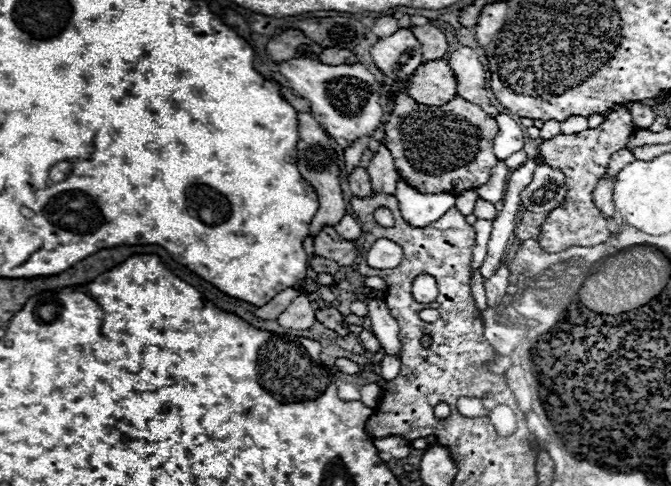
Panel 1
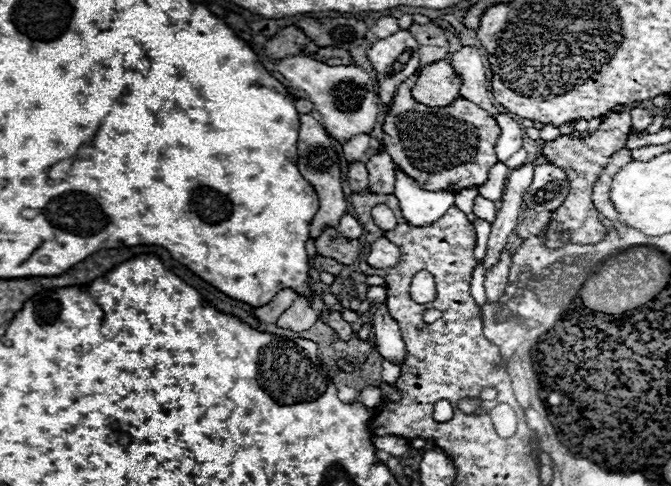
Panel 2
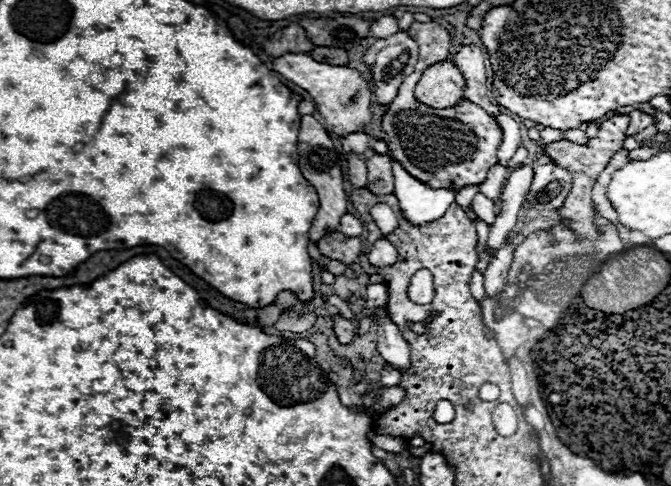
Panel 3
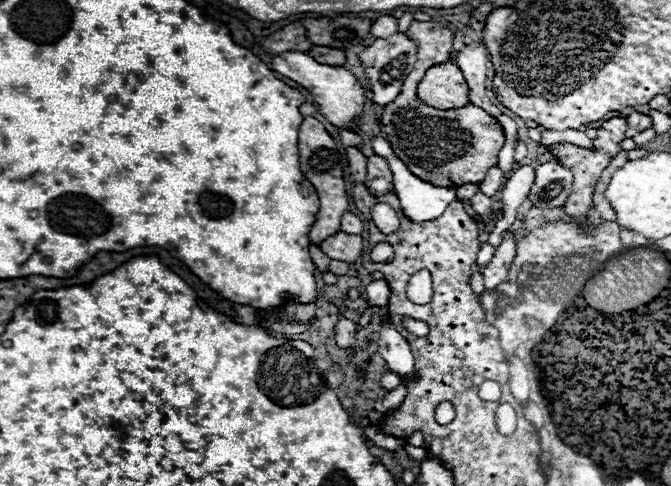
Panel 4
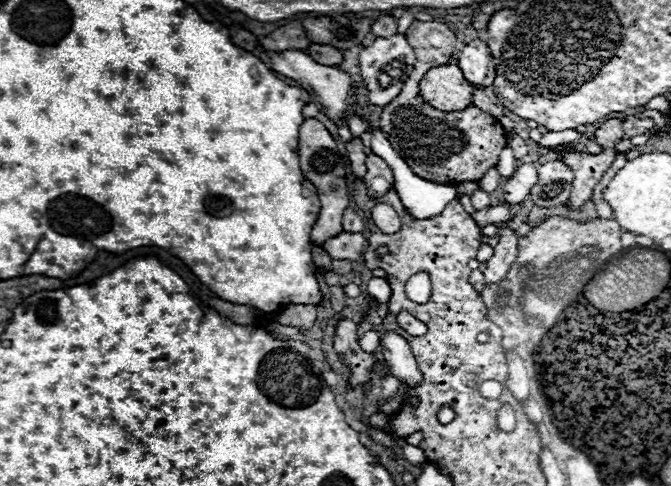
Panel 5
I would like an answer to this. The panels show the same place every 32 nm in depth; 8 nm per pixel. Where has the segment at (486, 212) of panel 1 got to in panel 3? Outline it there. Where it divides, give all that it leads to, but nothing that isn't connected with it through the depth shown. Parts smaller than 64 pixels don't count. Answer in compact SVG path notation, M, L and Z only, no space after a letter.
M478 192L478 194L474 196L474 200L472 200L472 210L476 212L476 216L478 216L480 220L484 220L484 222L488 222L488 224L492 224L494 218L496 218L494 200L486 198L486 196L480 194L480 192Z

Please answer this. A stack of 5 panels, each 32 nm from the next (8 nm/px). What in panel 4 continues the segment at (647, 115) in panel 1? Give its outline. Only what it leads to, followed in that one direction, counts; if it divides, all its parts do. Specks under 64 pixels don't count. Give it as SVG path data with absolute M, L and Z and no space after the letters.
M634 112L634 114L630 114L630 116L626 118L626 138L636 136L638 132L642 132L642 130L646 130L646 128L650 128L650 126L652 126L650 116L644 116L644 114Z

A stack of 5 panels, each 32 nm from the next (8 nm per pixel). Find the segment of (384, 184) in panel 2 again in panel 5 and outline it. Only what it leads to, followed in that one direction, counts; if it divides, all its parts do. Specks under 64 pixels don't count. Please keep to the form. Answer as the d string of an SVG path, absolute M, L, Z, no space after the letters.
M374 154L366 158L366 166L368 166L368 172L366 172L366 176L364 176L364 182L366 182L366 188L368 188L368 196L380 198L382 194L372 190L372 180L374 180L374 178L384 178L388 184L392 184L392 182L394 182L392 170L390 170L390 166L388 166L380 156L374 156Z

